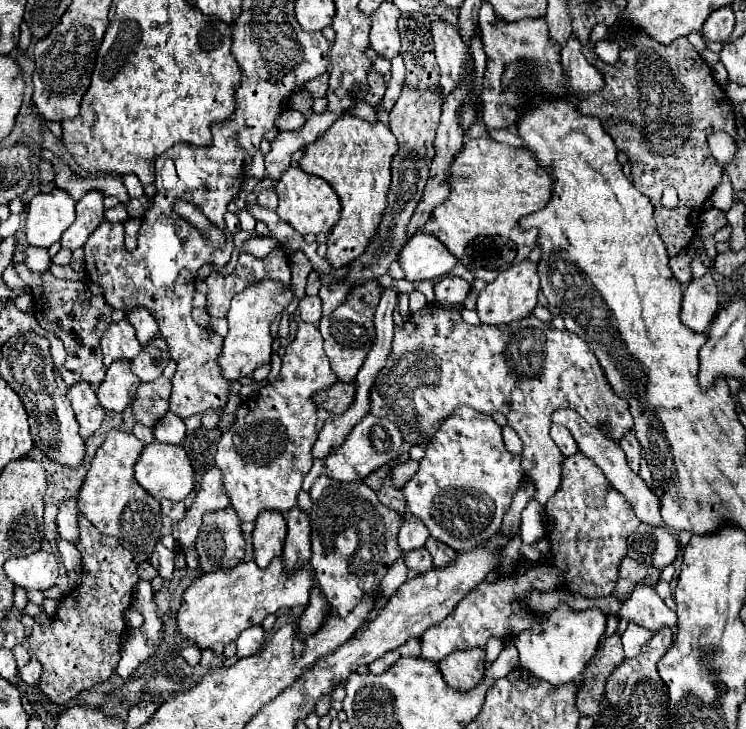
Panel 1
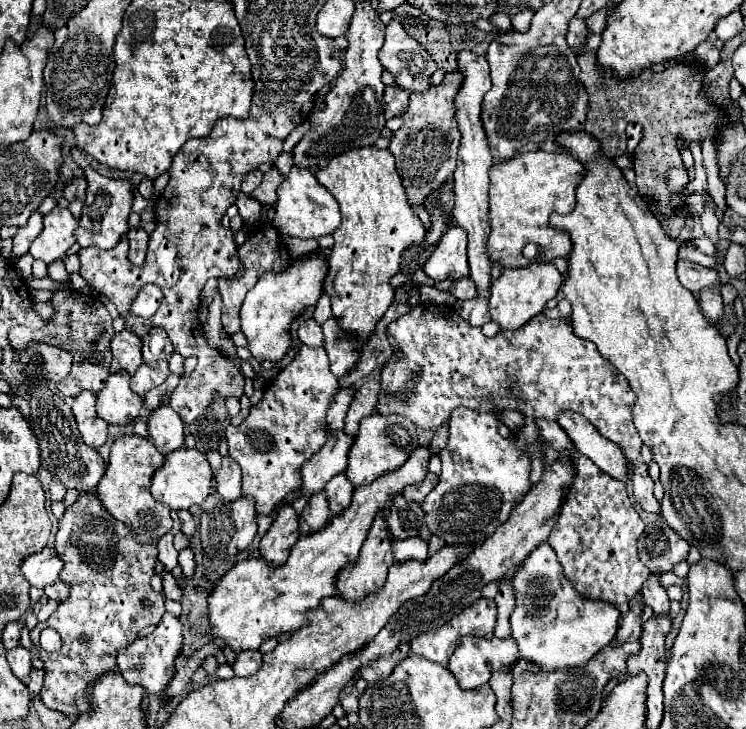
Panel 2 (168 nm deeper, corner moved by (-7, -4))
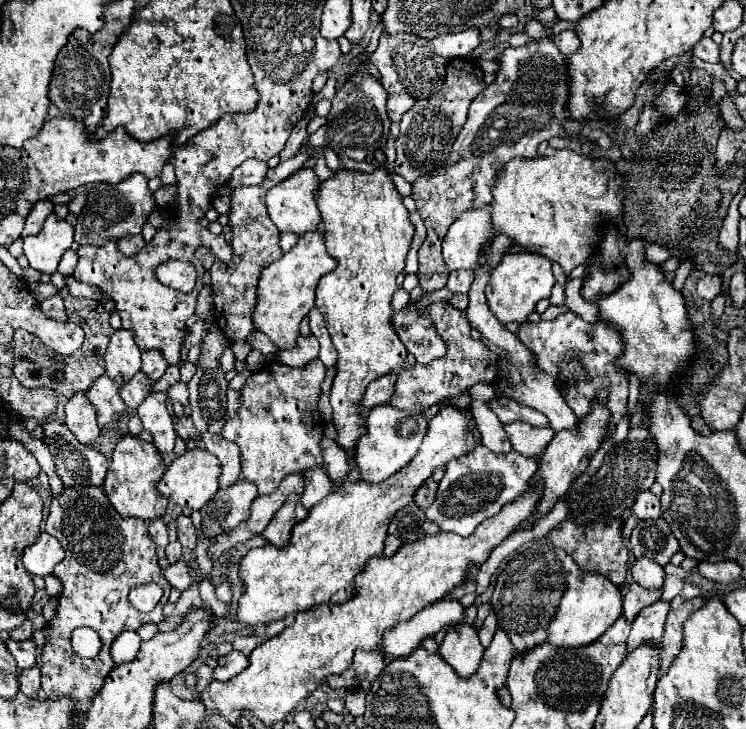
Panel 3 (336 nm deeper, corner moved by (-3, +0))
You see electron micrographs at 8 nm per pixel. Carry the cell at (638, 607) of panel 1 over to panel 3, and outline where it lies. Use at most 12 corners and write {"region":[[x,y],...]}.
{"region":[[645,557],[633,561],[631,575],[645,589],[661,589],[663,567]]}

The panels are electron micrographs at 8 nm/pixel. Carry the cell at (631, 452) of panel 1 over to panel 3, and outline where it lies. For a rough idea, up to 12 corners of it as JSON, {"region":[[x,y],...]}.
{"region":[[639,493],[633,513],[639,519],[661,517],[659,499]]}

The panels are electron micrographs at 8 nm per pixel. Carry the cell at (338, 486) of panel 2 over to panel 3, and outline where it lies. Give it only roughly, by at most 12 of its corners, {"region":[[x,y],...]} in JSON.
{"region":[[323,437],[323,469],[335,485],[351,469],[347,453]]}

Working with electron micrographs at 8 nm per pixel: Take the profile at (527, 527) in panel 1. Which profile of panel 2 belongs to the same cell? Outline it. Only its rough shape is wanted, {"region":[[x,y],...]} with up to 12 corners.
{"region":[[551,545],[513,573],[511,637],[541,669],[587,663],[619,609],[583,597]]}

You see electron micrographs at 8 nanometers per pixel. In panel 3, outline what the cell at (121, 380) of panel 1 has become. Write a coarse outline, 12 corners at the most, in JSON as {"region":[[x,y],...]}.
{"region":[[101,375],[87,397],[95,405],[99,427],[127,413],[119,397],[123,380]]}

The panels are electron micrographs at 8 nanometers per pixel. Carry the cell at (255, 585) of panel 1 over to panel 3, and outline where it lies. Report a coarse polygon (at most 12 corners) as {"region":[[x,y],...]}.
{"region":[[443,407],[407,469],[345,481],[287,547],[239,561],[237,621],[345,603],[395,511],[471,451],[469,411]]}

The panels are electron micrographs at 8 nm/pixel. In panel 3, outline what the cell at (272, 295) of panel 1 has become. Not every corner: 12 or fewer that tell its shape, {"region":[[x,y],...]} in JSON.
{"region":[[305,233],[261,271],[253,325],[291,349],[337,261]]}

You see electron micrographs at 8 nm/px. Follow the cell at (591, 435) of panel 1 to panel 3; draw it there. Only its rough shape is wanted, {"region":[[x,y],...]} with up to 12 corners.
{"region":[[483,245],[467,319],[501,359],[499,393],[541,411],[553,431],[577,431],[551,375],[487,307]]}

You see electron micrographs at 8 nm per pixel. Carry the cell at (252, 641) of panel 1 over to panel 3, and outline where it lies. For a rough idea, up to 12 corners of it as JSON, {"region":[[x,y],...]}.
{"region":[[231,651],[219,659],[213,677],[219,681],[239,675],[247,665],[245,653]]}

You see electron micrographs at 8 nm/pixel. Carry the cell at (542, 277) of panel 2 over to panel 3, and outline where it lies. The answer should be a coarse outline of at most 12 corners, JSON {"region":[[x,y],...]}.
{"region":[[505,255],[487,285],[503,323],[523,323],[555,285],[551,261]]}

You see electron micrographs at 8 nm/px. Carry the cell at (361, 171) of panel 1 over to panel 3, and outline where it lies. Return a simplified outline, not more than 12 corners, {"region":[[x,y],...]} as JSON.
{"region":[[387,163],[339,169],[317,205],[337,267],[315,305],[339,353],[339,445],[367,385],[407,357],[391,297],[415,233]]}

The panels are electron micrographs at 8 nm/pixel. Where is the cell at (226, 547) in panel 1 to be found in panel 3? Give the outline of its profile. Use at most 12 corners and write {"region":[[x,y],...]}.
{"region":[[237,481],[217,491],[201,509],[207,539],[247,521],[253,483]]}

